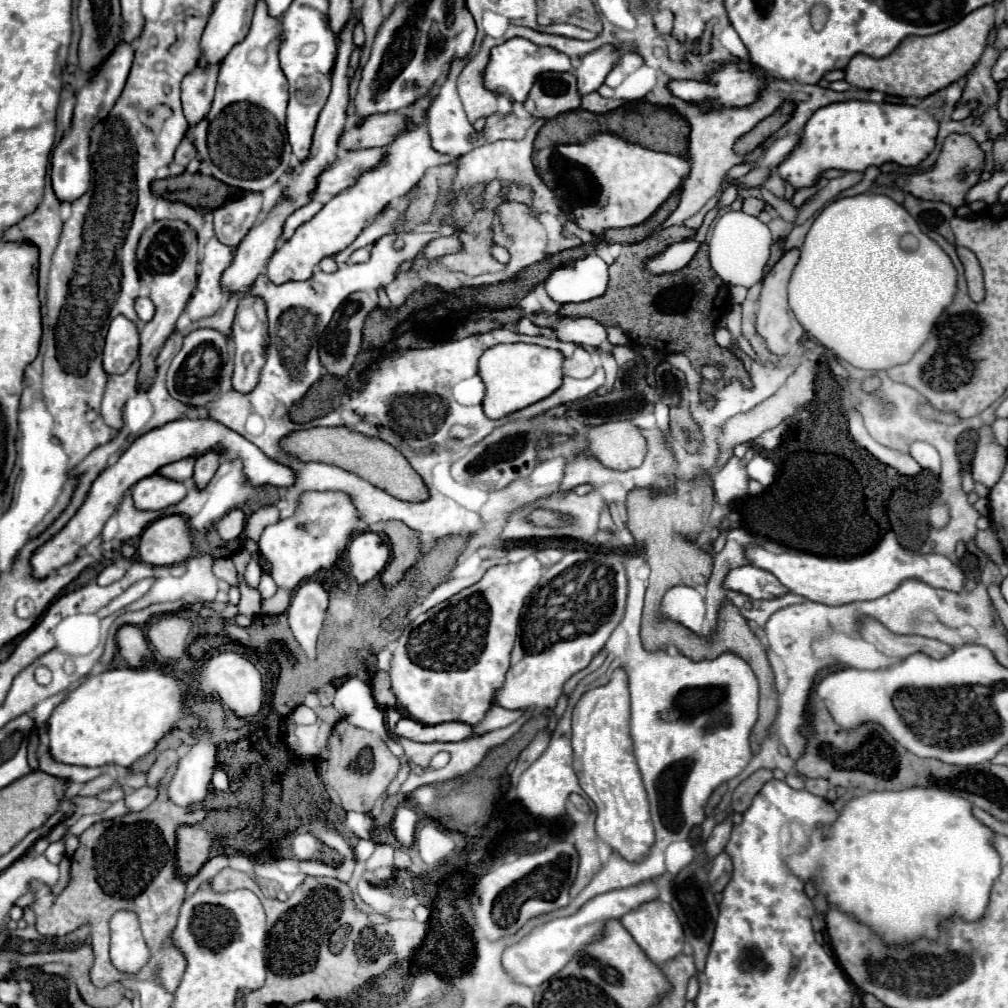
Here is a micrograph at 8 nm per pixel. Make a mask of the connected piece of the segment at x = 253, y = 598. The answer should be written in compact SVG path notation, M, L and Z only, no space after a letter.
M241 580L241 584L239 584L239 590L241 590L241 600L239 600L239 604L237 604L239 614L251 616L251 618L255 618L257 614L261 614L261 600L263 600L263 598L261 598L259 590L249 588L243 580Z

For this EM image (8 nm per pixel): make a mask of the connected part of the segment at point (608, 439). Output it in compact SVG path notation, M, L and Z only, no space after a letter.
M607 422L601 424L597 428L593 428L589 432L589 448L587 452L597 456L599 462L607 468L615 468L615 470L627 470L627 468L635 468L643 462L645 458L645 440L639 432L637 426L633 426L631 422Z

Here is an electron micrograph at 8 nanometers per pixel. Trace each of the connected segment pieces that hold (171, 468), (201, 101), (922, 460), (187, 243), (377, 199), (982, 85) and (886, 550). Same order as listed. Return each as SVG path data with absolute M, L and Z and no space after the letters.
M183 458L179 462L163 466L157 474L175 482L187 482L193 476L193 464L195 464L195 458Z
M197 66L191 74L187 74L181 82L181 104L183 114L187 118L189 128L199 124L215 96L215 82L217 82L219 66Z
M915 442L915 444L911 446L911 456L919 462L921 468L927 468L927 470L931 470L931 472L935 472L935 474L941 472L939 452L933 450L929 444L925 444L925 442Z
M157 220L141 234L137 246L137 270L151 290L151 300L157 306L157 314L153 316L151 322L147 322L141 328L141 350L139 350L141 370L137 382L139 390L149 388L153 384L157 370L155 356L163 346L163 342L171 336L175 322L185 310L185 304L197 284L195 266L197 266L197 234L189 224L179 220Z
M413 114L409 116L411 116L411 130L395 138L395 142L385 148L383 162L377 168L365 172L355 186L331 198L307 224L299 226L295 234L275 250L275 254L267 264L267 278L273 284L285 284L291 280L309 278L321 258L333 256L345 246L349 246L375 216L379 216L393 200L407 194L421 180L427 168L450 163L447 155L435 152L431 148L425 116L421 120L415 118Z
M987 46L981 60L977 62L977 66L967 74L967 86L965 86L961 102L969 102L969 100L981 102L979 110L973 112L973 116L977 116L977 120L989 106L993 106L999 100L997 82L991 78L991 68L993 68L993 62L997 60L997 56L999 56L999 52L993 46Z
M889 532L873 552L855 558L821 558L815 554L785 549L782 552L769 552L761 546L749 546L747 558L763 570L769 570L789 592L801 594L813 602L821 604L849 604L857 600L875 600L893 592L903 580L919 580L933 588L945 588L951 592L963 592L965 574L947 556L941 554L909 554L897 542L895 534Z

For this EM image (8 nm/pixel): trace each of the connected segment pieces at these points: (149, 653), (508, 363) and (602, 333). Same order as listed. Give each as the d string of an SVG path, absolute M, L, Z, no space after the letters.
M127 624L127 626L119 628L119 632L117 632L117 650L119 650L119 656L123 658L123 662L129 668L143 668L147 662L153 662L153 650L151 650L151 646L149 646L149 642L147 642L147 638L145 638L145 634L139 626Z
M497 344L483 352L479 358L479 376L485 384L483 412L489 418L503 418L529 404L551 396L561 386L563 356L559 350L543 348L537 344Z
M535 312L531 320L537 326L547 326L555 330L555 336L565 342L575 342L583 346L601 346L607 342L607 330L593 318L551 318L549 312Z

